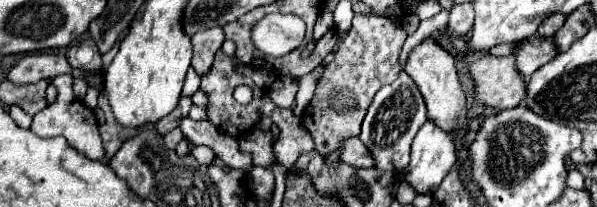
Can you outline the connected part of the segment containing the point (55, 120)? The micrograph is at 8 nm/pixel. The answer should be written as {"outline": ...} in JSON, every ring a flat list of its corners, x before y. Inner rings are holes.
{"outline":[[70,73,66,75,58,75,54,77,54,83,56,83,56,89,58,89,58,99,54,105,48,105,44,111,36,113,32,117,32,127,30,131,34,135,40,135,40,137,64,137,74,149,78,149,82,155,86,155,88,159,104,159,104,147,102,147,102,139,100,139,100,133,98,133,98,123,96,123,96,117,92,113,92,109,88,109,86,105,82,105,80,99,74,101,74,95,72,95,72,81,74,77]]}

